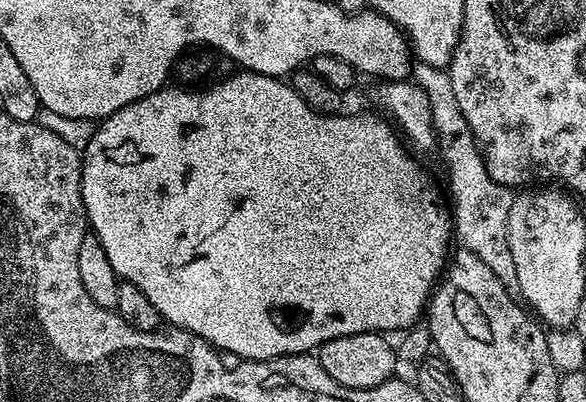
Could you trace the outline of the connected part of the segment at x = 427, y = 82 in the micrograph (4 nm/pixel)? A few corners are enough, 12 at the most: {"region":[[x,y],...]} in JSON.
{"region":[[415,61],[461,247],[521,299],[507,224],[515,193],[492,181],[449,73]]}

